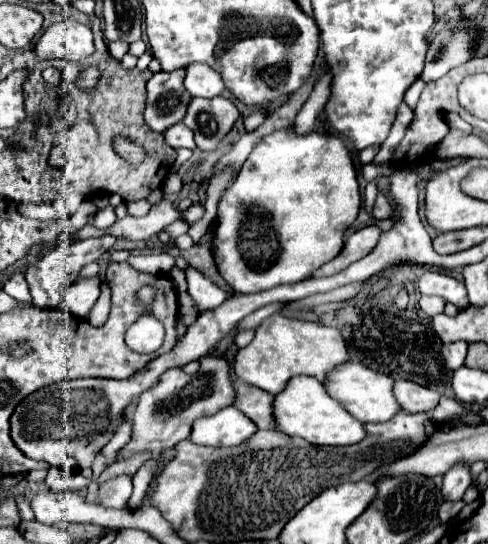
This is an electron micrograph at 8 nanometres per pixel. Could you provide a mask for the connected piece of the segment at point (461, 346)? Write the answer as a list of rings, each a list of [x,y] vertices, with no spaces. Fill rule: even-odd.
[[[457,340],[457,342],[443,344],[441,354],[443,354],[447,366],[449,366],[451,370],[457,370],[457,368],[463,366],[463,360],[465,360],[465,354],[467,354],[467,342]]]

